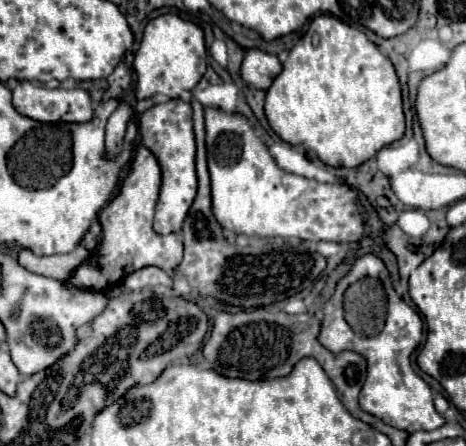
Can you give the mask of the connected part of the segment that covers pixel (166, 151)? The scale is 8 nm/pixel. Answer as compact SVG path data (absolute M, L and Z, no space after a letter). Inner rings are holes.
M168 100L164 104L156 104L138 116L138 128L142 136L142 144L156 156L162 168L162 188L156 204L154 230L158 234L180 232L188 208L194 202L198 180L196 180L196 142L192 130L192 108L184 100Z

